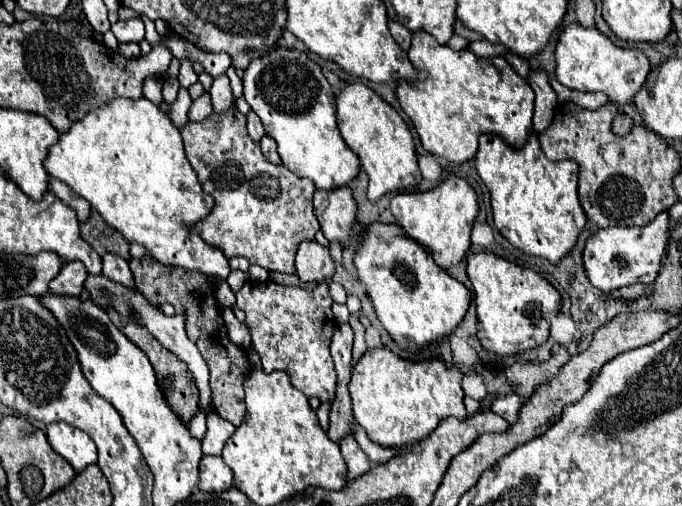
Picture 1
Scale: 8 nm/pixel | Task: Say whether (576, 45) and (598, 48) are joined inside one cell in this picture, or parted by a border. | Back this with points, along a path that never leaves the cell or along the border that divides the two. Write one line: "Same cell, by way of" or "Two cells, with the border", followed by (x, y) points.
Same cell, by way of (598, 61)

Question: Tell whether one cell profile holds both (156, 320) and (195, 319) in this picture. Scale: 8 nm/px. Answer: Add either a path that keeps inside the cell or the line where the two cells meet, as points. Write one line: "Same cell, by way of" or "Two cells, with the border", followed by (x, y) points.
Two cells, with the border (176, 313), (184, 314), (187, 336), (196, 344), (196, 347), (199, 347), (200, 353), (208, 366), (211, 397)

